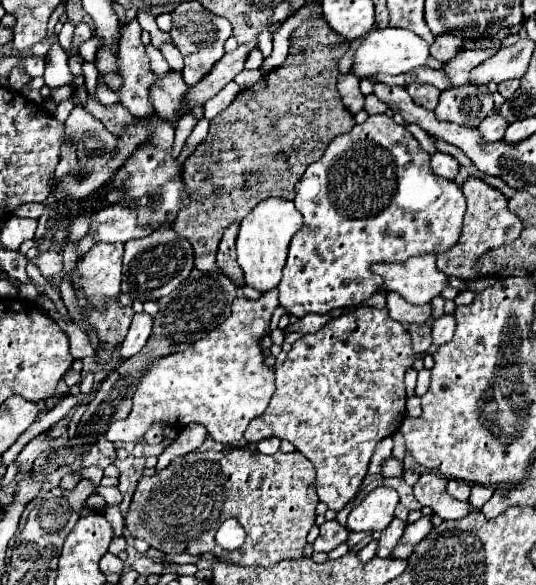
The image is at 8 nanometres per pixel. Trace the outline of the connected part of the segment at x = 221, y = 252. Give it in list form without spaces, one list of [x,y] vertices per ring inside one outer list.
[[[230,225],[230,229],[226,229],[226,233],[224,233],[222,241],[220,241],[218,253],[216,253],[216,263],[218,263],[220,271],[222,271],[234,285],[244,287],[244,275],[242,275],[242,269],[238,267],[236,249],[234,249],[236,233],[238,233],[238,225]]]

